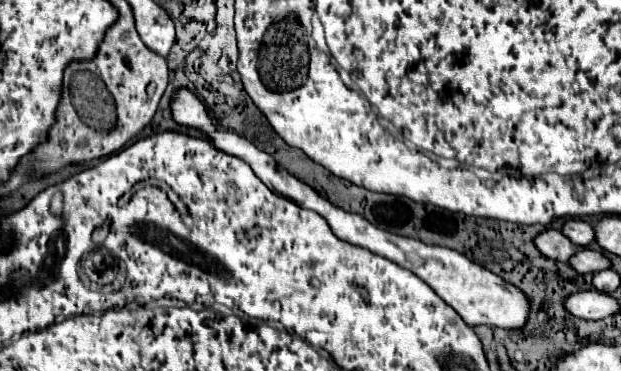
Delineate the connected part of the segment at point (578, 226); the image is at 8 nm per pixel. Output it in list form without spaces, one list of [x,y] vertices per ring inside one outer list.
[[[567,220],[561,228],[561,232],[573,240],[575,246],[587,246],[595,240],[595,232],[591,228],[591,224],[583,222],[583,220]]]

